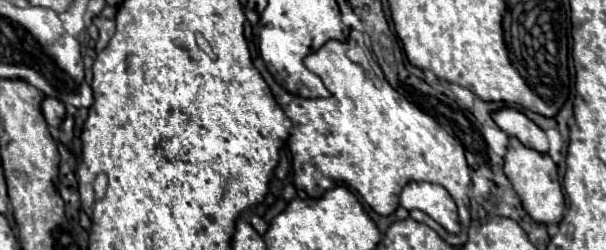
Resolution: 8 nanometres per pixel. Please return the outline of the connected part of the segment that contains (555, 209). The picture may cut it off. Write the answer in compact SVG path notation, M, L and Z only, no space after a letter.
M510 138L508 152L504 156L504 174L512 182L516 194L522 202L522 208L530 214L530 218L534 222L546 224L546 226L560 224L562 212L564 212L564 196L562 196L562 188L558 182L556 164L552 162L552 158L548 154L540 154L536 150L530 150L520 140Z

